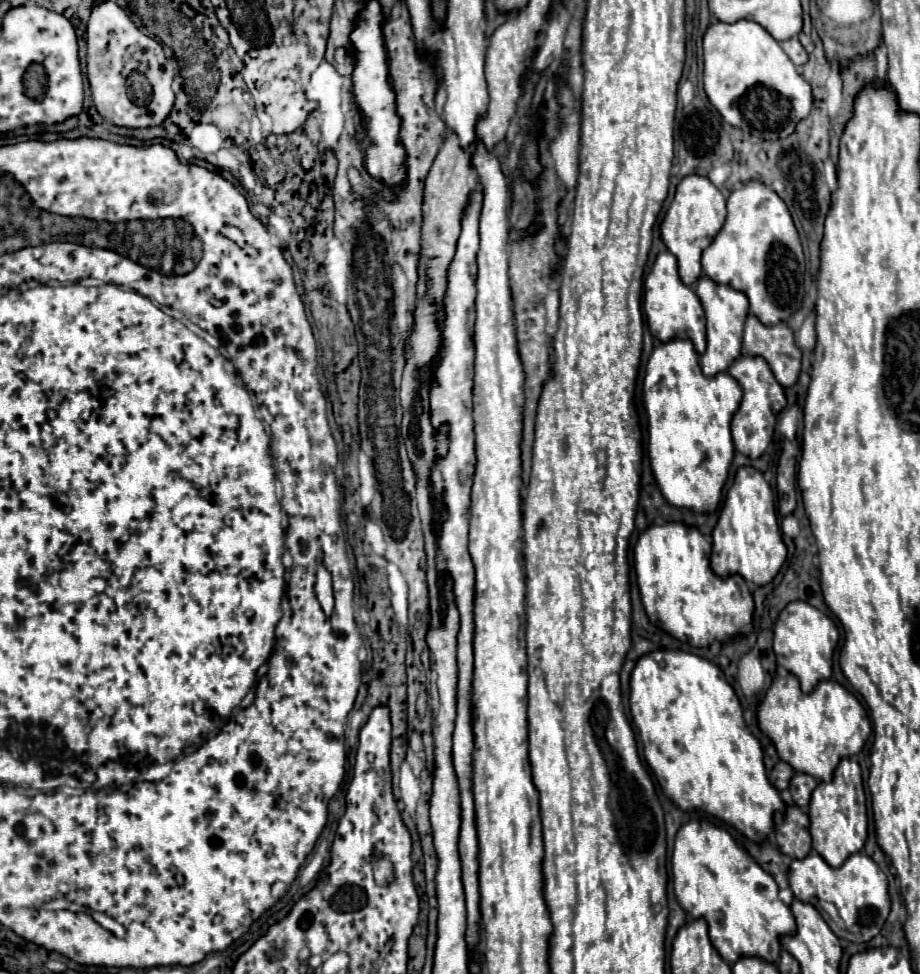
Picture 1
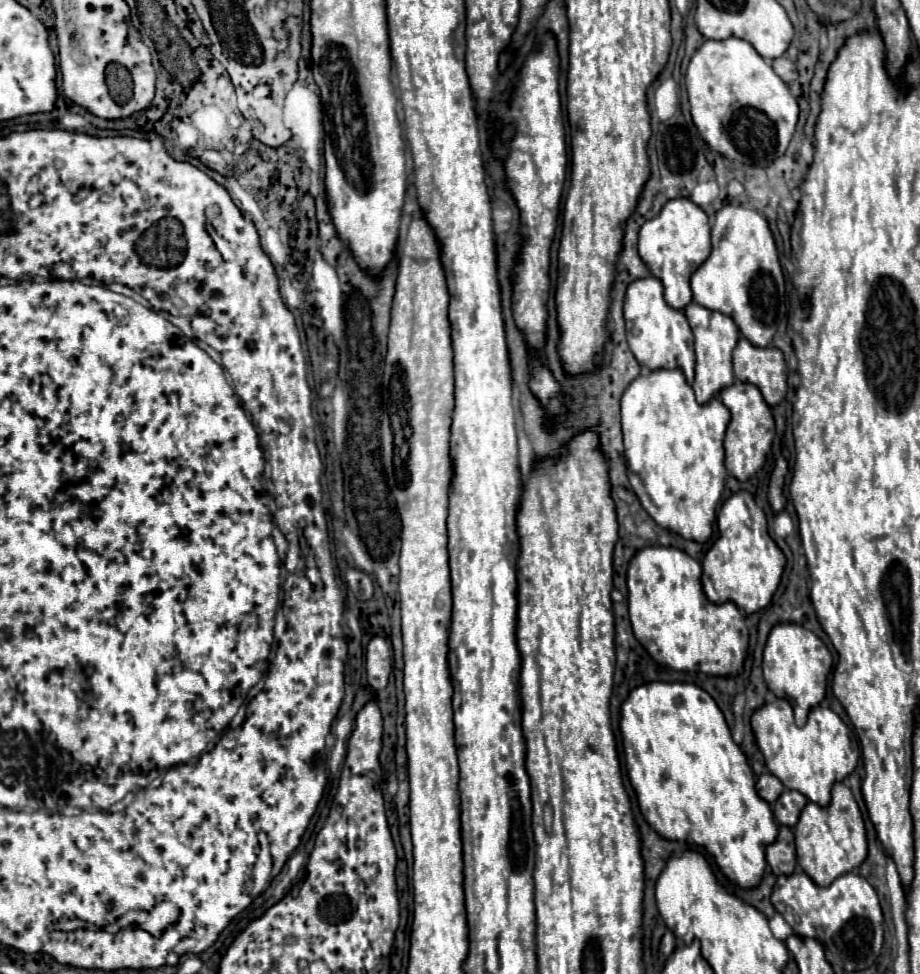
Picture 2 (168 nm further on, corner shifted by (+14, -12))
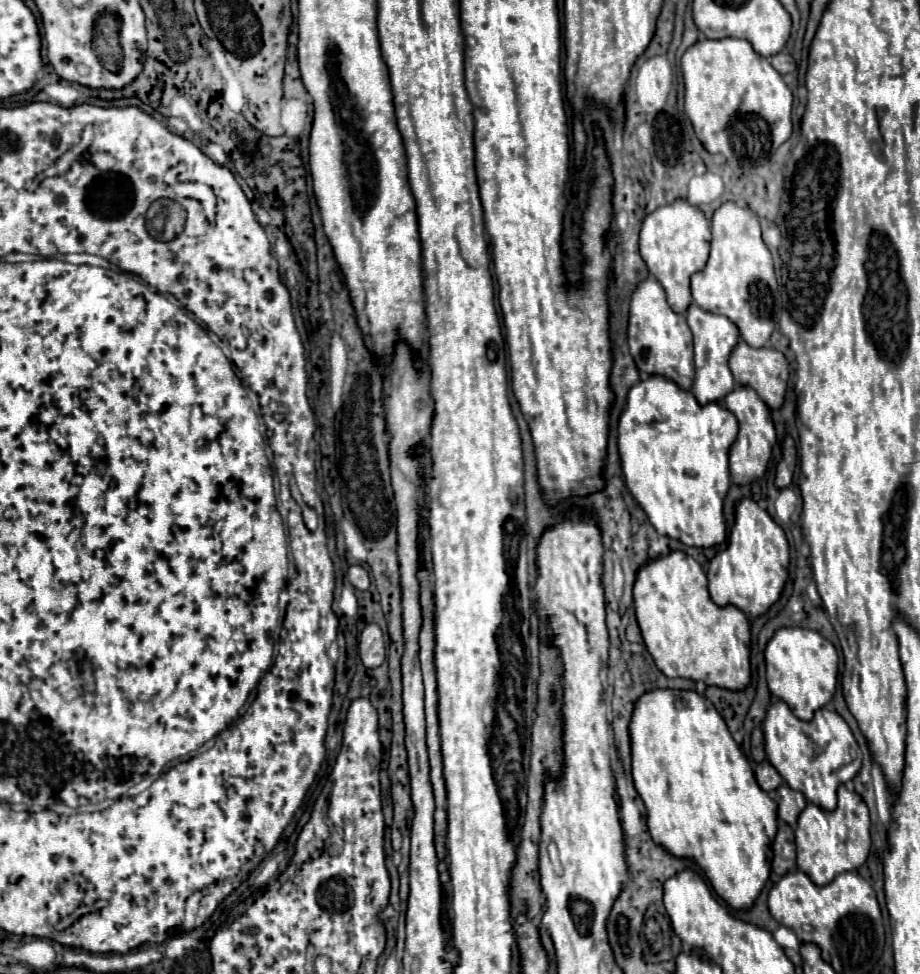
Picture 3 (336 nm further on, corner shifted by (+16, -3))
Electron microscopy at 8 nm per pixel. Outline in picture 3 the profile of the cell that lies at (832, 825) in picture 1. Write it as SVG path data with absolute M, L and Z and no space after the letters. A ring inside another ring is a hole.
M844 785L838 789L838 807L828 813L812 803L800 813L795 830L796 865L816 885L828 885L836 875L856 871L870 853L870 817L868 807L860 795L848 791Z

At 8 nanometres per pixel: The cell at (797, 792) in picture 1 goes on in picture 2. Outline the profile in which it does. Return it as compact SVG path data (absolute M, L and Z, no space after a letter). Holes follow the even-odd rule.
M784 790L780 798L774 802L774 816L780 824L794 828L800 816L800 810L806 804L806 796L796 790Z

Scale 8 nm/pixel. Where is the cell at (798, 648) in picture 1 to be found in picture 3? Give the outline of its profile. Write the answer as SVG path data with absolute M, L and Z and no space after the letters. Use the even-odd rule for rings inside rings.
M782 627L766 645L766 677L772 695L782 699L796 717L810 721L816 709L832 701L838 683L838 653L820 633L800 627Z

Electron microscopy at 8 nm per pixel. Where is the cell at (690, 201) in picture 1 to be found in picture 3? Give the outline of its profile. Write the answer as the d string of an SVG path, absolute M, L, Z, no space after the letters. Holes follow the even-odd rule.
M676 199L670 205L658 207L646 215L640 231L640 255L648 265L648 271L666 291L668 305L676 313L684 313L690 303L690 277L704 269L710 253L710 223L698 207L692 207L686 199Z

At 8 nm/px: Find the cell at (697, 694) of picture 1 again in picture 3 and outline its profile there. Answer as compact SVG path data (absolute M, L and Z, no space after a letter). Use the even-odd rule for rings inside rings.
M648 691L636 701L630 737L632 777L646 805L648 829L654 843L674 857L694 861L704 871L718 897L732 909L750 909L770 875L772 841L776 837L776 801L756 785L752 767L734 743L720 713L704 695L694 691Z

